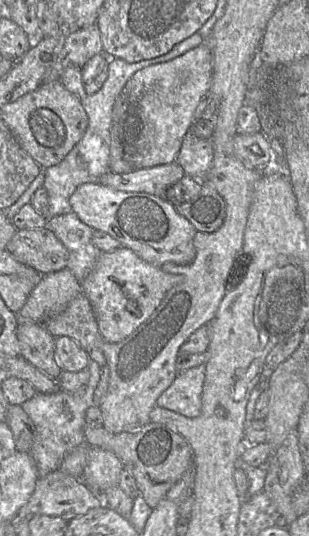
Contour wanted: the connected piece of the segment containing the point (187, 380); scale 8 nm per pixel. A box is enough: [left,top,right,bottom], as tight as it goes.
[156,363,205,418]

